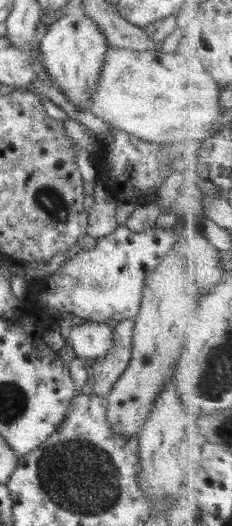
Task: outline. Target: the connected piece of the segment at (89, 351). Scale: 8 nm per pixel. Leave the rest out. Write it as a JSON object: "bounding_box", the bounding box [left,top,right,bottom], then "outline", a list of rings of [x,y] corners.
{"bounding_box":[66,321,113,360],"outline":[[[87,321],[81,326],[73,326],[66,338],[75,356],[80,360],[97,357],[108,357],[113,347],[113,328],[106,324]]]}

